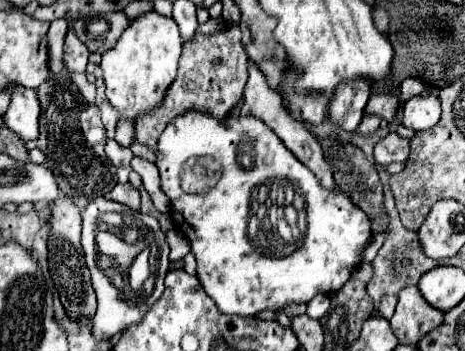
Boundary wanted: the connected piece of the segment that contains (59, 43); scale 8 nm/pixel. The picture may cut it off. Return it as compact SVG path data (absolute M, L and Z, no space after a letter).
M57 19L49 27L49 65L55 73L61 73L61 55L63 55L63 39L69 31L69 23L65 19Z

